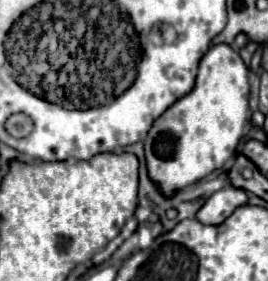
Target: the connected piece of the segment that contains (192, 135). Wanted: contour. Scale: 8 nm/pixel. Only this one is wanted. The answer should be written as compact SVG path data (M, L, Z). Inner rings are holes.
M216 44L212 46L200 60L198 72L196 72L196 84L192 92L176 100L150 128L146 140L144 140L144 150L146 150L146 162L148 162L148 172L150 178L156 180L166 194L172 194L180 188L186 188L194 184L196 180L208 176L216 168L220 168L226 160L234 158L238 142L242 134L246 132L248 120L250 120L250 108L248 108L248 98L250 98L250 86L248 86L248 68L242 62L240 54L232 50L228 44Z

